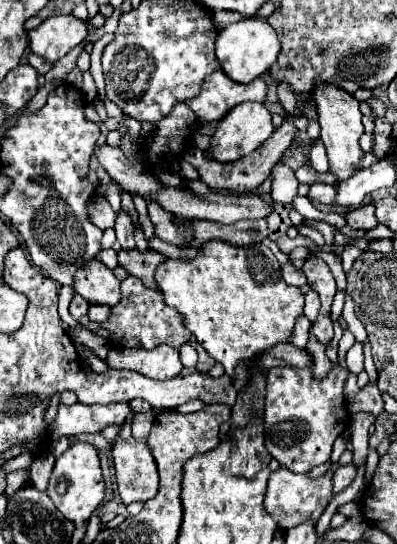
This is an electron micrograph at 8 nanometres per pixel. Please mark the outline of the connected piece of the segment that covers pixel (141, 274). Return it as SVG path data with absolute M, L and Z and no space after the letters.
M120 250L118 252L118 262L120 266L124 266L132 276L138 276L144 286L148 288L158 288L156 286L156 278L154 278L154 272L156 268L166 260L166 256L162 256L160 252L156 250L148 250L148 252L138 252L138 250Z

